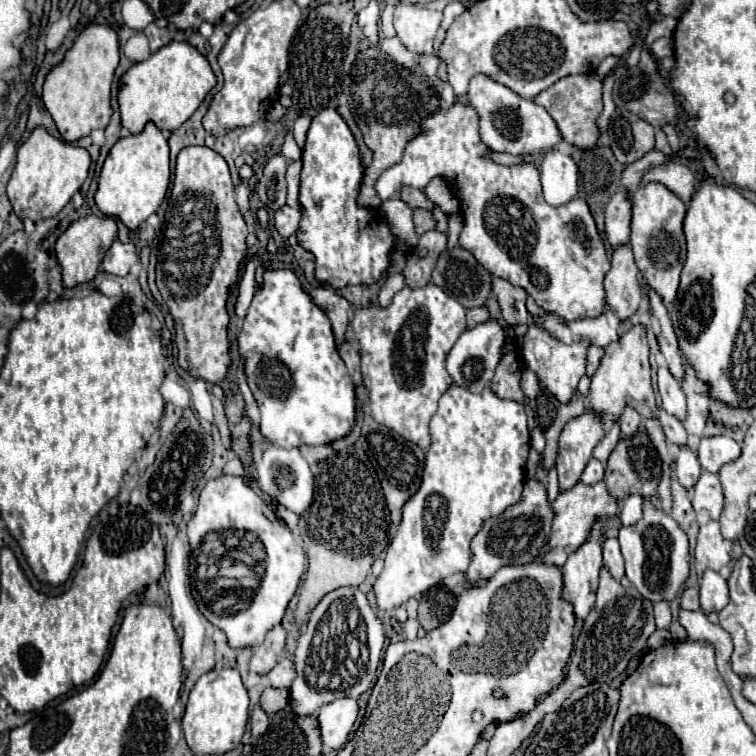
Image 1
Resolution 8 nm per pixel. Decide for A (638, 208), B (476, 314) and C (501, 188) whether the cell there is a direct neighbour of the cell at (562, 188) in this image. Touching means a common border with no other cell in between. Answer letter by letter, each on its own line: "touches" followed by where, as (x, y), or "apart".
A: apart
B: apart
C: touches (543, 194)

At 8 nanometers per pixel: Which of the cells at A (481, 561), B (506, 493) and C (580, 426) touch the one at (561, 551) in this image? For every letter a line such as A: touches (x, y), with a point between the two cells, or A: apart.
A: touches (549, 532)
B: apart
C: touches (570, 487)

